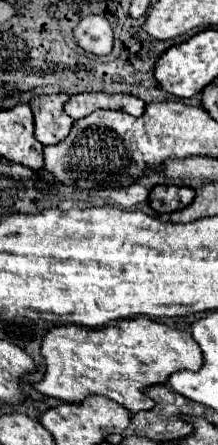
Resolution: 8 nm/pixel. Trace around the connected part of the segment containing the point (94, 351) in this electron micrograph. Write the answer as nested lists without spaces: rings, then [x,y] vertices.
[[[146,316],[118,320],[98,330],[72,324],[56,326],[42,340],[42,356],[46,358],[46,376],[34,384],[42,394],[72,404],[100,394],[122,404],[132,414],[154,408],[154,402],[144,396],[146,386],[166,384],[172,372],[198,372],[202,366],[202,350],[190,330],[170,328]]]

